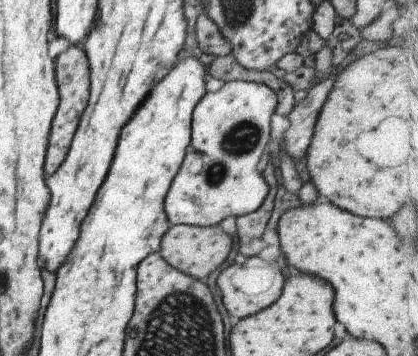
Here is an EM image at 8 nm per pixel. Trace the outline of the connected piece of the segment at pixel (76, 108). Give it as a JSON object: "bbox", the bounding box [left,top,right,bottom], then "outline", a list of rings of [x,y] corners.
{"bbox":[43,46,88,176],"outline":[[[70,46],[66,52],[61,52],[54,60],[55,66],[55,82],[57,93],[60,96],[58,101],[58,110],[52,118],[52,128],[50,128],[50,138],[48,138],[48,148],[46,148],[46,160],[44,160],[43,176],[50,176],[60,166],[60,162],[64,160],[68,146],[70,146],[70,138],[76,130],[80,112],[86,106],[88,100],[88,62],[84,58],[84,52],[80,48]]]}

